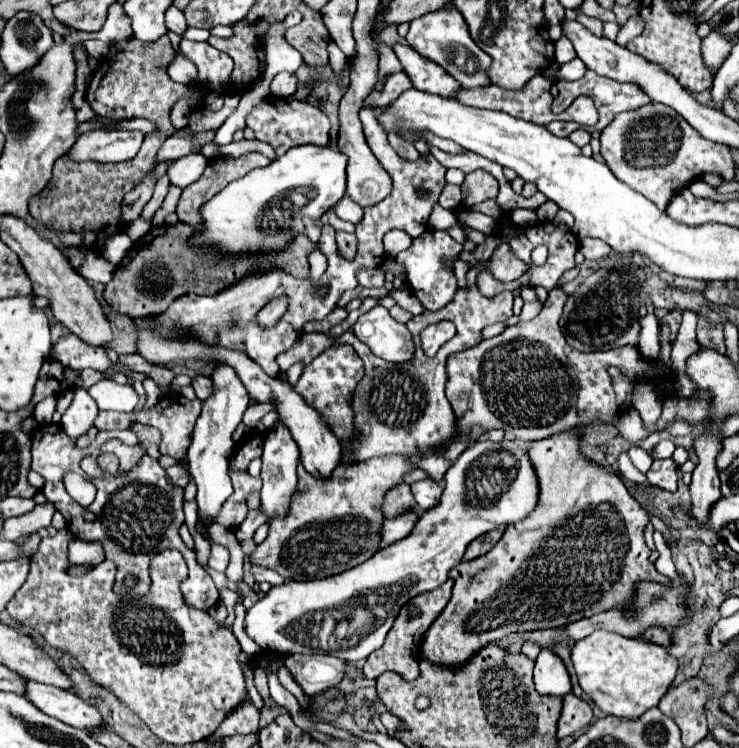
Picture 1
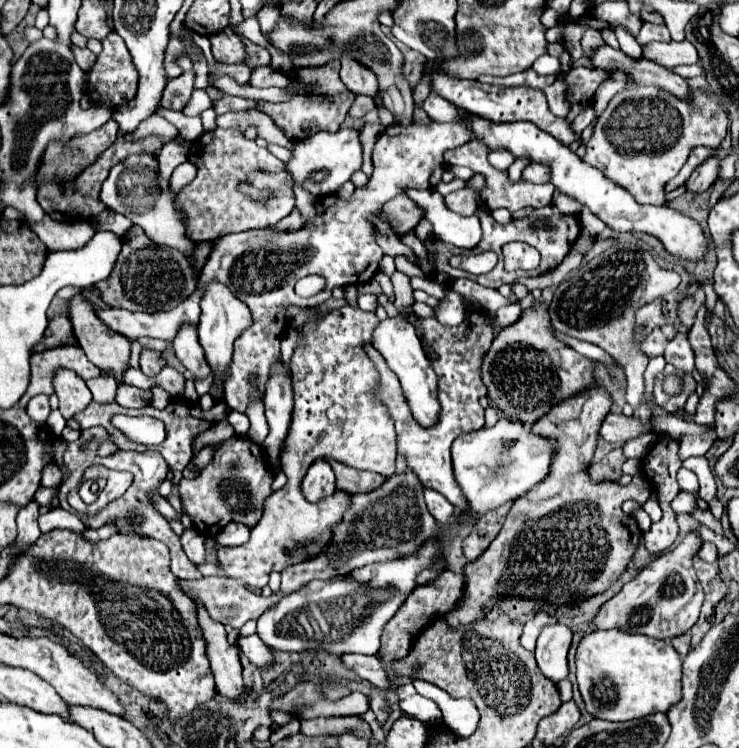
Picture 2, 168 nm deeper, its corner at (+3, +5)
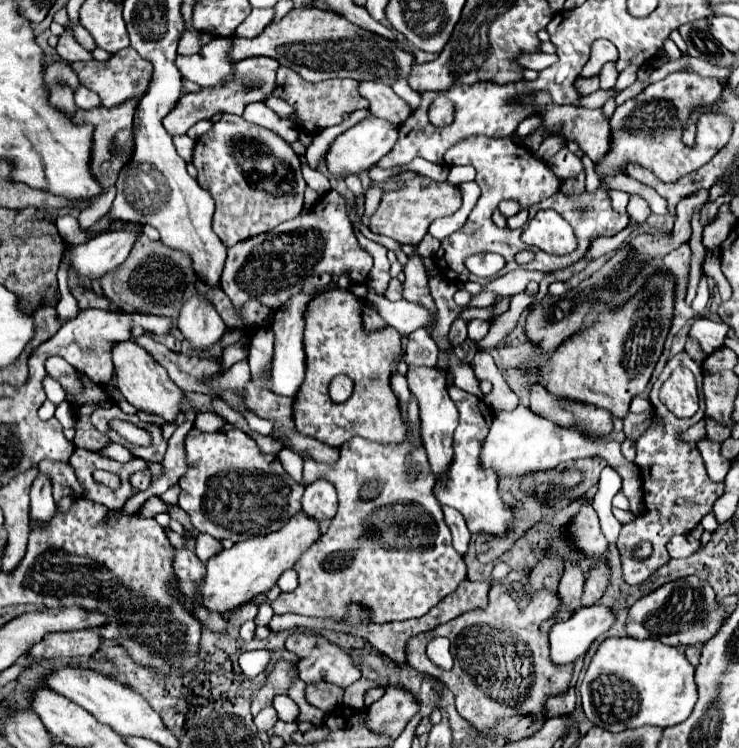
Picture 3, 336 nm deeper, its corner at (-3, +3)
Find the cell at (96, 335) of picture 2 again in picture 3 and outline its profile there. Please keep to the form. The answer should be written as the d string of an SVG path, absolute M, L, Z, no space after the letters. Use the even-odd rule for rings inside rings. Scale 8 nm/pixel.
M120 341L112 345L112 363L114 363L114 381L120 393L132 403L136 409L162 415L168 423L176 419L180 413L180 399L184 397L176 383L168 377L164 367L160 367L152 355L134 341Z

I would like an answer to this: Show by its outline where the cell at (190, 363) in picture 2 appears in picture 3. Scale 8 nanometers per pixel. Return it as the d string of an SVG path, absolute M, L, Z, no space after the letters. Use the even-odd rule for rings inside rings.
M190 299L182 307L176 323L184 339L198 353L218 343L224 331L228 329L216 309L210 303L204 303L204 299Z

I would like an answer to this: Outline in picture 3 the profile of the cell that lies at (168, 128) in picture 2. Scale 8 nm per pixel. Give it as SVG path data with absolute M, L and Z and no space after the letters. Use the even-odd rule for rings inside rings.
M248 57L236 63L236 75L240 75L240 83L228 83L230 87L206 87L200 93L184 93L176 107L164 117L164 129L174 135L184 135L196 121L210 119L218 111L224 113L238 113L242 115L244 107L252 101L264 101L270 95L272 87L276 87L276 71L278 63L270 57Z

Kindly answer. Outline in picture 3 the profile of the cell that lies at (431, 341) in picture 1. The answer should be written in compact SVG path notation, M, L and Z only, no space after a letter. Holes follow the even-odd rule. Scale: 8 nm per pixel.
M482 319L468 321L468 339L480 341L486 333L488 333L488 321L482 321Z

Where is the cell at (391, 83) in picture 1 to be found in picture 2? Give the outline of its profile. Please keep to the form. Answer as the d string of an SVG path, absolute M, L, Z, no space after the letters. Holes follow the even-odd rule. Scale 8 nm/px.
M328 63L328 65L318 67L318 69L290 69L286 75L292 81L300 83L300 87L290 87L290 91L294 93L292 99L281 103L266 102L266 105L258 105L258 109L268 113L272 117L272 121L290 139L302 141L302 139L306 139L318 131L330 131L330 133L338 131L348 109L350 109L350 105L352 105L354 95L352 95L352 91L346 89L346 85L342 85L336 65L340 65L340 63ZM302 85L310 85L310 89L304 89Z

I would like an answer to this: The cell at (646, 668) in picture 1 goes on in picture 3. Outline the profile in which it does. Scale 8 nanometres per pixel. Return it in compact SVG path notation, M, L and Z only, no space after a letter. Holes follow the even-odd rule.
M610 637L594 653L580 685L580 697L584 713L594 725L608 731L624 731L628 727L670 727L682 723L692 713L698 691L694 667L682 649L662 645L654 639Z

